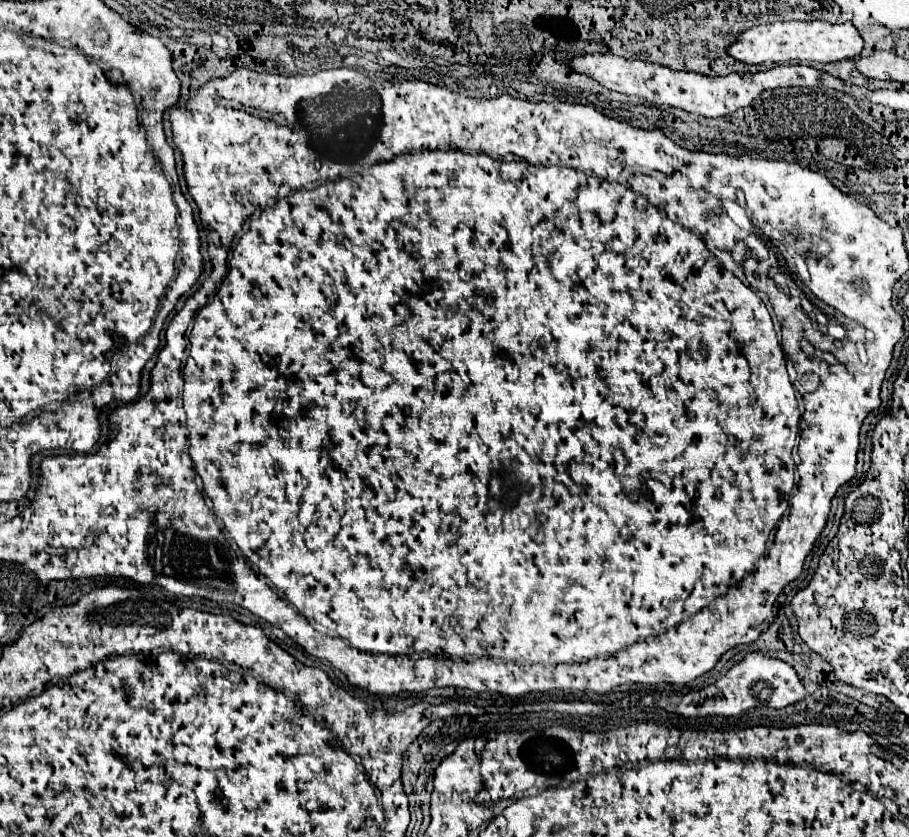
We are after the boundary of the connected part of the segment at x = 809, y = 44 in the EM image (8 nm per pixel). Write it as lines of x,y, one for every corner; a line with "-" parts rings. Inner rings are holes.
786,21
772,25
758,25
744,31
738,41
728,49
728,53
748,65
760,63
786,63
786,61
820,61
820,63
836,63
842,59
850,59
860,55
864,49
864,39
852,23
832,25
826,21

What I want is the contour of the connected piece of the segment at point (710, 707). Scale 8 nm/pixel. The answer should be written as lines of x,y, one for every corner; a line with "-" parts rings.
748,653
744,661
734,665
722,679
718,679
714,685
708,685
700,691
692,691
684,695
688,703
674,707
676,713
682,713
684,717
704,717
704,715
722,715
722,717
734,717
740,715
752,707
774,707
782,709
792,703
802,701
806,695
804,685
800,683
796,671
778,659
764,657
760,653

